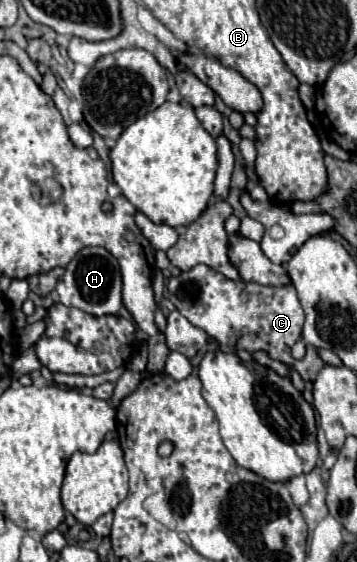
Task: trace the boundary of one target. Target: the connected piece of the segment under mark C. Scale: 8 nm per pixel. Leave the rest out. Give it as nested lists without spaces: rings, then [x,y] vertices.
[[[196,265],[168,281],[168,299],[192,325],[218,339],[220,345],[236,347],[244,337],[258,337],[258,351],[266,351],[272,359],[290,365],[304,381],[314,381],[326,365],[318,357],[316,349],[308,349],[302,361],[290,355],[290,349],[300,339],[304,325],[304,311],[290,279],[280,287],[258,285],[242,279],[228,279],[208,265]]]

